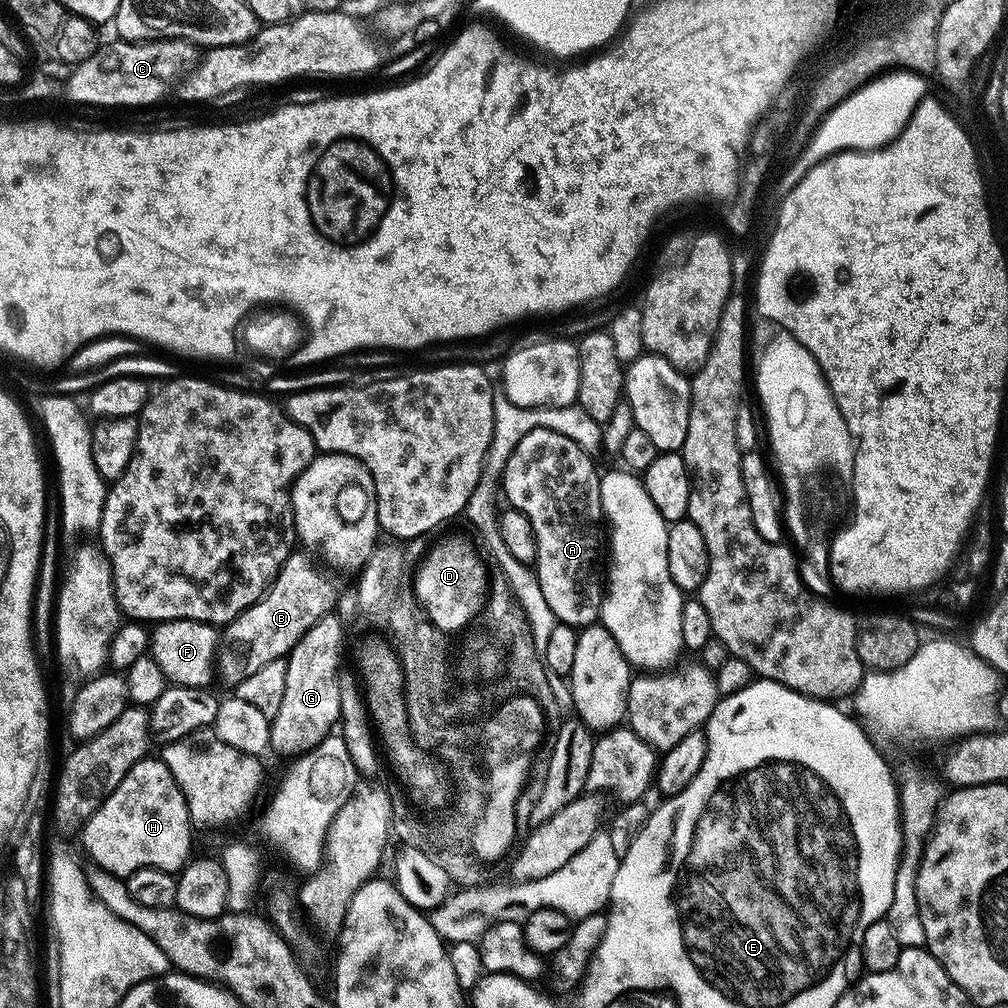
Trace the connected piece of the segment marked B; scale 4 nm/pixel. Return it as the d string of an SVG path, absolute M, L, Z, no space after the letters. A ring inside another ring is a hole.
M293 551L286 558L280 573L258 602L223 625L218 636L214 668L217 673L220 671L221 678L229 686L250 678L250 674L254 674L254 670L262 670L266 662L285 659L292 647L304 637L306 630L333 611L335 586L312 565L311 555L300 552Z

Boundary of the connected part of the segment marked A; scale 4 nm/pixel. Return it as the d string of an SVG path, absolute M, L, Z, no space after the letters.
M535 428L514 446L514 454L504 467L502 492L508 495L507 503L518 509L526 518L530 518L530 526L534 526L534 534L538 538L538 554L534 571L542 586L542 594L554 610L557 621L569 624L577 630L597 623L600 618L600 604L606 591L602 583L602 564L600 568L600 532L602 509L600 506L600 478L596 472L596 464L591 455L578 446L566 434L558 434L555 428Z

